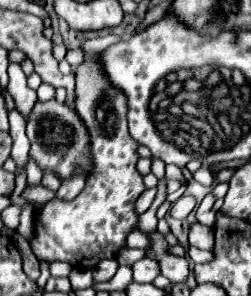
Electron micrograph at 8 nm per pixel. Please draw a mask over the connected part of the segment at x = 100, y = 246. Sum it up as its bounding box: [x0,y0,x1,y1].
[30,57,146,269]

